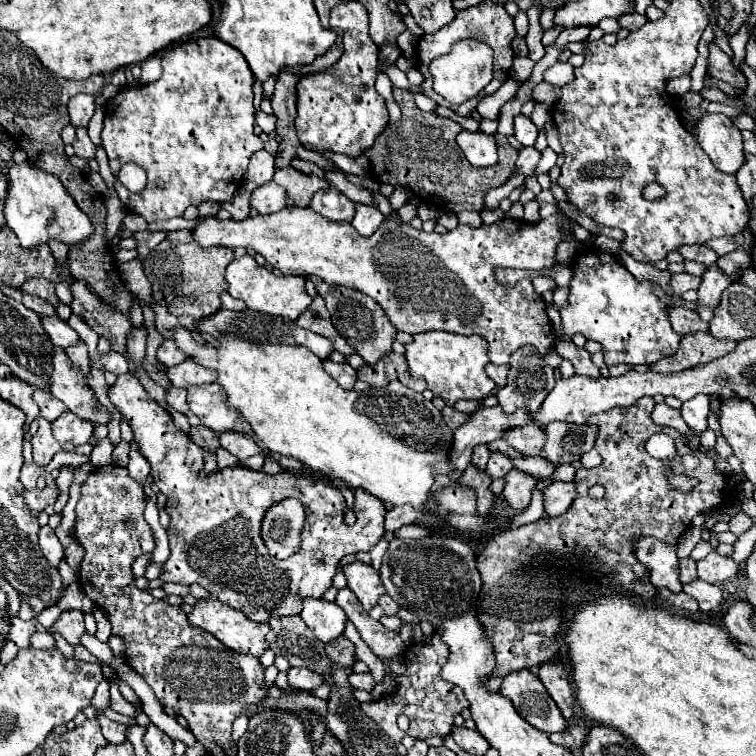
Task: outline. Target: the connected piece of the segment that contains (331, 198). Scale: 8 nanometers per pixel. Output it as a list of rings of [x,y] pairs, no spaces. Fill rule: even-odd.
[[[337,188],[319,190],[311,200],[311,210],[335,222],[351,222],[355,216],[355,204],[347,200]]]

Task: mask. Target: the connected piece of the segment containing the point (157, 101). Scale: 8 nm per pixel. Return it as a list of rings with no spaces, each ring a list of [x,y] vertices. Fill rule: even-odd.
[[[197,38],[197,40],[189,40],[189,42],[183,42],[183,44],[173,44],[169,46],[167,50],[163,50],[161,54],[161,62],[163,62],[163,76],[157,80],[157,82],[151,82],[151,84],[145,84],[145,86],[125,86],[119,90],[119,94],[115,98],[111,98],[107,102],[107,116],[105,116],[105,124],[103,124],[103,132],[101,132],[101,144],[109,156],[109,166],[111,166],[111,172],[117,176],[119,168],[127,162],[135,162],[139,164],[145,172],[147,172],[147,186],[143,192],[139,194],[131,194],[119,180],[115,180],[113,188],[119,196],[119,200],[125,204],[127,210],[143,216],[147,222],[155,222],[155,220],[167,220],[167,218],[175,218],[175,216],[183,216],[185,208],[191,206],[191,204],[201,204],[201,202],[225,202],[225,200],[231,200],[233,194],[237,192],[237,188],[241,186],[241,180],[243,180],[243,174],[247,170],[247,162],[251,158],[251,154],[255,154],[257,150],[263,148],[263,140],[253,132],[253,124],[255,124],[255,118],[253,118],[253,74],[251,70],[247,68],[247,62],[243,58],[243,54],[235,48],[231,48],[229,44],[225,44],[223,40],[219,38]],[[155,178],[161,178],[165,182],[163,188],[157,188],[155,186]]]

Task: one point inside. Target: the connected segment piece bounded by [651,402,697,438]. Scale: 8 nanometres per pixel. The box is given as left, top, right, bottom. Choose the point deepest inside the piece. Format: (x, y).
(663, 415)

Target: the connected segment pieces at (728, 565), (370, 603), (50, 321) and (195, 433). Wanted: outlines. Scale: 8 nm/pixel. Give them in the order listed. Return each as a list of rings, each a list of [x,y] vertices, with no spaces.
[[[711,552],[703,560],[697,562],[697,574],[705,582],[723,582],[733,578],[739,572],[739,564],[733,558],[721,556],[717,552]]]
[[[355,560],[343,568],[343,574],[347,578],[347,588],[357,596],[365,610],[371,610],[377,604],[379,596],[385,594],[379,574],[369,564]]]
[[[57,316],[43,318],[43,326],[45,326],[45,332],[49,334],[49,338],[53,340],[53,344],[59,348],[67,348],[67,346],[79,342],[79,334],[67,322],[59,320]]]
[[[203,424],[193,426],[193,428],[189,430],[189,438],[191,438],[197,446],[201,446],[203,450],[209,450],[209,452],[215,452],[215,450],[219,448],[219,438],[217,438],[217,436],[219,436],[217,432],[209,430],[209,428],[203,426]]]

